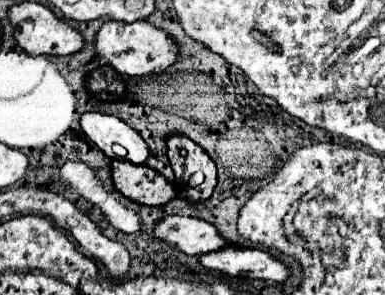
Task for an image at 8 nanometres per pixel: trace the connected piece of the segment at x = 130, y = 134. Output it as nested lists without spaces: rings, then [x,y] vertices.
[[[85,112],[81,116],[81,128],[85,136],[109,158],[125,158],[131,164],[143,164],[149,156],[149,146],[139,132],[115,116]]]

